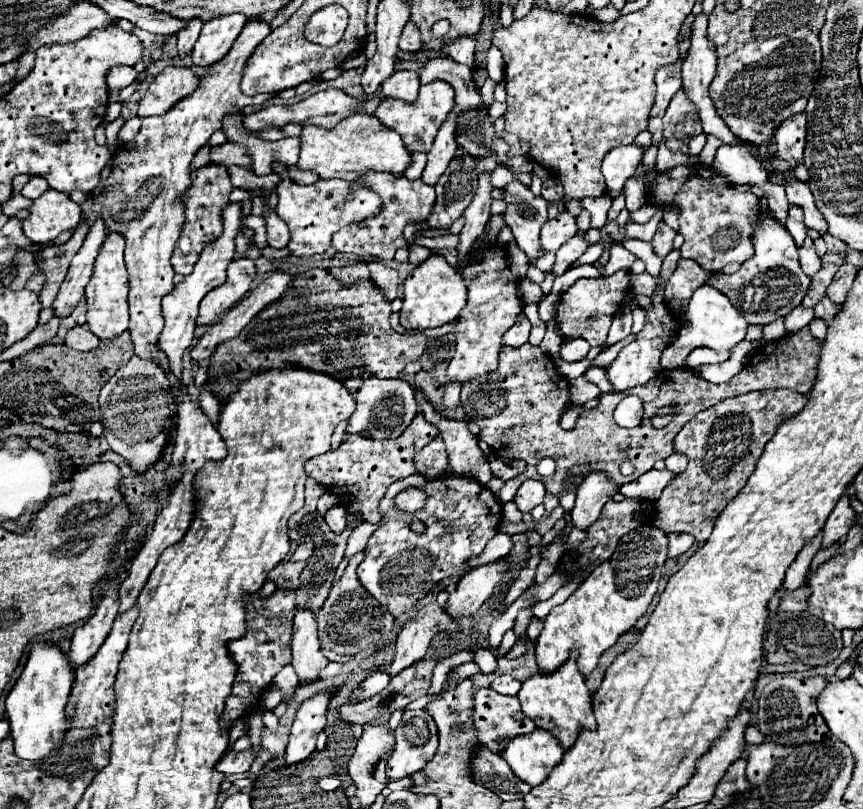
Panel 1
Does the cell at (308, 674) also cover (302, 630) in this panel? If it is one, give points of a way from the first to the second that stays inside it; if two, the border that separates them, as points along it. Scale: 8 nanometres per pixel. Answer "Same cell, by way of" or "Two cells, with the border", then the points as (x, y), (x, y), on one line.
Same cell, by way of (304, 652)

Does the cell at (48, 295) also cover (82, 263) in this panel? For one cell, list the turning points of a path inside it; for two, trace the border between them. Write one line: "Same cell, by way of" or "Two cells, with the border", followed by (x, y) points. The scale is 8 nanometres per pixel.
Two cells, with the border (51, 306), (63, 281), (66, 279), (73, 257), (83, 246), (90, 226)

